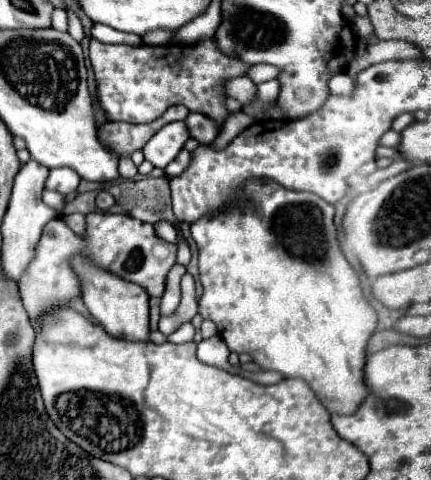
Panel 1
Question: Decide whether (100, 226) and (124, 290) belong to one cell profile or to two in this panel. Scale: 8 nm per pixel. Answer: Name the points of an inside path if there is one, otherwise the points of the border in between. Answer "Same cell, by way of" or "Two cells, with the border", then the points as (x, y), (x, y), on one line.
Two cells, with the border (83, 258), (92, 262), (95, 268), (103, 269), (126, 281), (141, 285), (151, 297)

